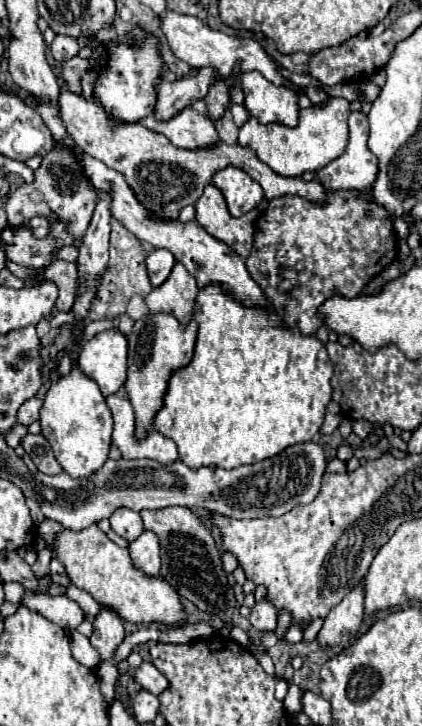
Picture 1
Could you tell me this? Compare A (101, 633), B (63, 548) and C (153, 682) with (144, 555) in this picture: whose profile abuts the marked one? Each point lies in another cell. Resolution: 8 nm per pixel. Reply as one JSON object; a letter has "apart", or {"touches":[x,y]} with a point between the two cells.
{"A":"apart","B":{"touches":[137,567]},"C":"apart"}

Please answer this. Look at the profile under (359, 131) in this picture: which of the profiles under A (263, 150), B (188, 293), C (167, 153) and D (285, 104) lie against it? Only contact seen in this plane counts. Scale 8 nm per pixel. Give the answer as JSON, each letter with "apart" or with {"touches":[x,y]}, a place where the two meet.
{"A":{"touches":[345,147]},"B":"apart","C":{"touches":[321,184]},"D":"apart"}

